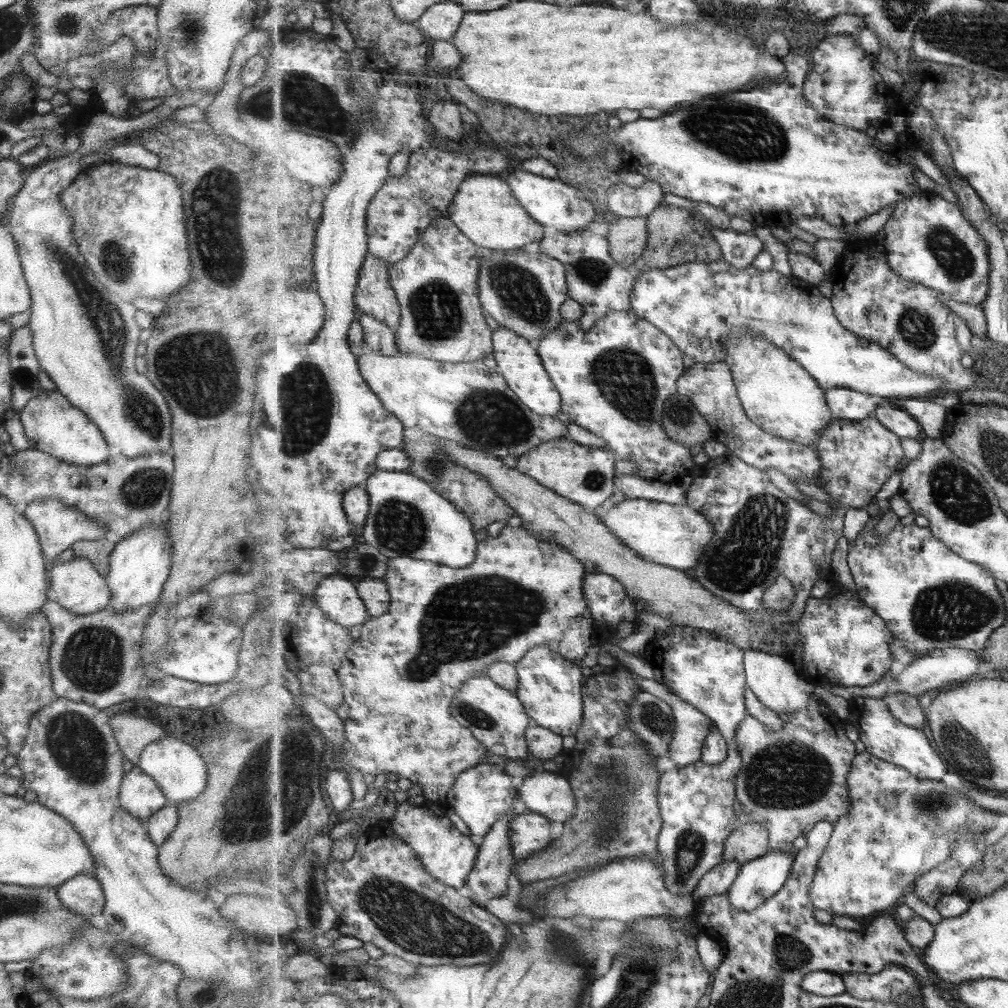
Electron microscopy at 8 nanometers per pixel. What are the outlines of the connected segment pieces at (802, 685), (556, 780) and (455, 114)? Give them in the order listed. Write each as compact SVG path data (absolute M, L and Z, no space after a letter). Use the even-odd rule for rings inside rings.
M751 649L745 650L744 653L748 688L760 697L765 706L775 712L787 714L796 713L809 706L810 698L815 692L815 686L811 683L811 674L802 673L797 666L789 662L789 659L781 655Z
M540 769L533 771L525 778L519 778L518 797L523 800L527 810L544 815L549 818L549 821L564 824L569 818L573 818L576 813L577 801L575 801L573 788L569 784L569 777L565 777L560 773Z
M452 99L451 101L441 101L437 106L433 106L427 116L436 131L449 140L461 140L465 134L465 130L463 130L464 120L459 106L461 104Z

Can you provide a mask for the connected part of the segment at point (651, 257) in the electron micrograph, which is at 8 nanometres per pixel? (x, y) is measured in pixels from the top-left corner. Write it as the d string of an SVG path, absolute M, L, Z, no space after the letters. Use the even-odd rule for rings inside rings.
M662 204L655 212L652 212L648 216L648 244L645 247L645 252L642 254L641 258L645 260L646 266L651 269L668 269L695 261L711 262L723 260L721 246L719 246L717 240L715 240L711 232L707 230L701 219L699 219L699 215L693 215L693 213L689 213L687 209L681 209L681 207Z

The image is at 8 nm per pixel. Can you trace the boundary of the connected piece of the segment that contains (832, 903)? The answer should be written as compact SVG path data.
M866 750L853 759L848 784L853 806L849 816L841 816L834 823L833 835L818 863L811 890L816 908L832 916L875 916L886 912L887 908L895 908L901 903L907 887L914 886L918 878L952 858L957 841L966 835L987 835L998 825L995 821L998 814L981 808L965 792L949 788L941 780L919 778L906 768L877 758Z

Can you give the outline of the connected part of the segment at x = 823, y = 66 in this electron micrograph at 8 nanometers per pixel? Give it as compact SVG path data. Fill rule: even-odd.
M827 35L820 40L811 56L813 67L804 86L809 106L830 121L857 130L867 130L870 125L874 128L890 126L890 116L894 113L897 102L888 99L891 91L877 70L876 58L865 52L853 36Z

